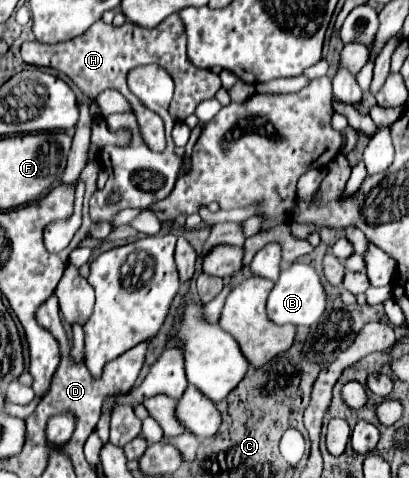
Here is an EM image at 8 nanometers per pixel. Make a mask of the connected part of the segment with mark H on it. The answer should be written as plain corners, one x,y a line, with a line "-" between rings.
168,16
168,20
164,20
164,24
158,24
156,28
148,30
142,26
136,26
132,22
126,22
122,26
114,26
114,24
106,24
102,20
98,20
96,24
92,24
82,36
76,36
68,42
60,42
60,44
40,44
40,42
24,42
22,48
22,60
26,64
34,64
34,66
44,66
44,68
52,68
58,70
62,74
66,74
80,90
84,96
88,96
90,100
96,100
96,96
100,92
104,92
106,88
114,88
120,94
124,94
128,98
128,102
134,108
134,116
138,118
144,142
156,150
162,152
166,148
166,140
164,140
164,124
162,118
148,110
126,86
126,74
130,68
136,68
140,64
152,64
156,62
158,66
162,66
164,70
170,72
174,84
176,84
176,92
170,104
170,116
176,122
184,122
190,114
194,114
196,106
202,100
214,98
214,94
220,90
220,78
218,74
210,72
210,70
200,70
196,68
192,62
188,62
186,56
186,30
184,24
180,20
180,16

